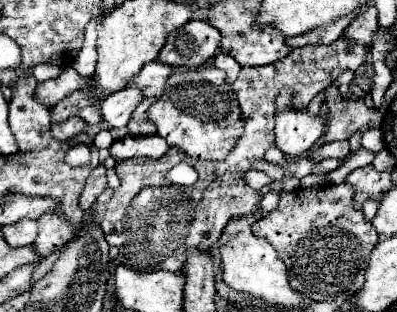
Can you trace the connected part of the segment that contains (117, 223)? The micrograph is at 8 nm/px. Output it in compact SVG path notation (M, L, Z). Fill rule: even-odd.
M340 38L328 46L304 46L304 48L294 48L290 56L286 56L284 60L278 60L274 64L268 66L258 66L258 68L250 68L244 66L238 80L232 84L232 88L238 94L238 102L242 108L242 116L244 116L244 136L238 140L234 152L230 154L230 158L222 160L222 162L202 162L202 160L194 160L192 156L188 156L184 150L172 146L162 158L158 160L122 160L116 166L116 172L122 180L120 188L112 190L106 188L106 192L102 192L102 196L94 202L92 208L92 216L94 220L100 224L106 242L110 244L110 272L114 272L114 268L124 265L135 271L157 271L168 270L171 272L180 272L184 262L186 262L186 250L188 248L198 248L202 252L210 250L216 240L220 238L224 226L228 224L230 218L234 216L246 216L252 214L254 210L254 202L258 206L258 202L262 200L262 196L258 194L258 190L252 190L246 180L244 174L248 170L268 170L274 164L266 162L264 154L274 146L276 136L274 136L274 98L278 94L280 88L292 86L296 90L296 108L306 108L308 102L324 88L330 86L330 82L334 80L334 72L338 70L338 74L342 74L344 70L352 68L356 70L358 66L362 66L366 62L366 56L370 52L370 46L360 46L354 44L346 38ZM178 162L188 162L194 166L194 170L198 172L198 182L194 186L174 186L166 180L166 172L176 166Z

